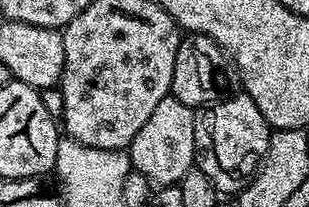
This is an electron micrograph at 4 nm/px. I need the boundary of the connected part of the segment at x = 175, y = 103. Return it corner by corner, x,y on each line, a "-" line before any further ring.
172,94
165,96
163,102
159,102
159,106
155,106
151,118
147,118
147,122
141,127
139,134
135,134
135,138
129,144
127,151
132,171
143,174
148,180
156,184
180,185
183,174
187,174
187,170
194,167
195,164
194,109
188,108
183,102
179,102
179,98
175,98

